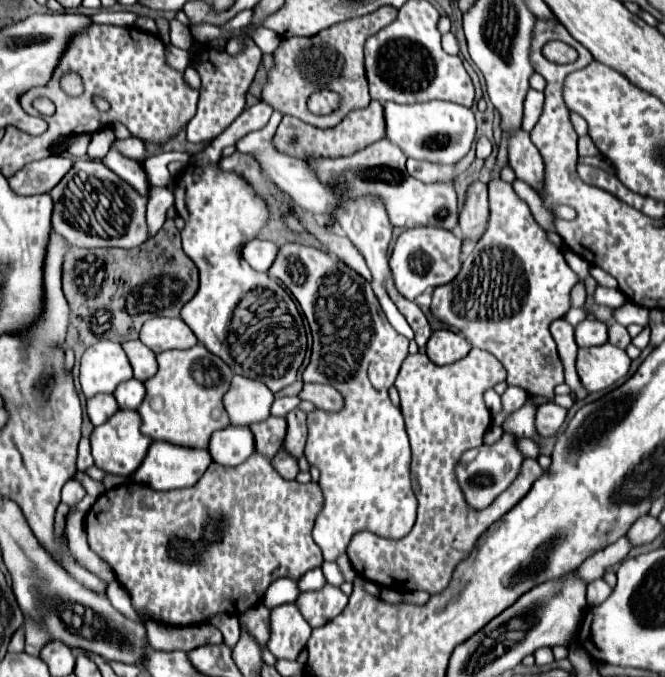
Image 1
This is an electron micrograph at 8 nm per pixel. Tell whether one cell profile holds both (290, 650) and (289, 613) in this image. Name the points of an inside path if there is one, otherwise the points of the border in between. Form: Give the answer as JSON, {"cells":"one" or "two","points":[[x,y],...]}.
{"cells":"one","points":[[288,652]]}

